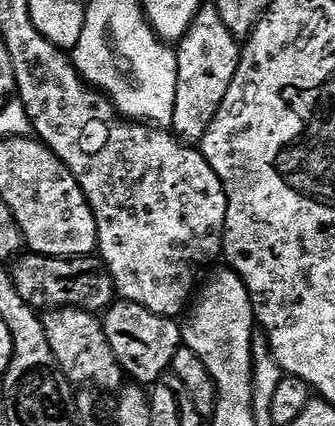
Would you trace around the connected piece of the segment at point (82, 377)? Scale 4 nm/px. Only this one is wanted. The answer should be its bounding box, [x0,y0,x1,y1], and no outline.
[42,309,123,391]

